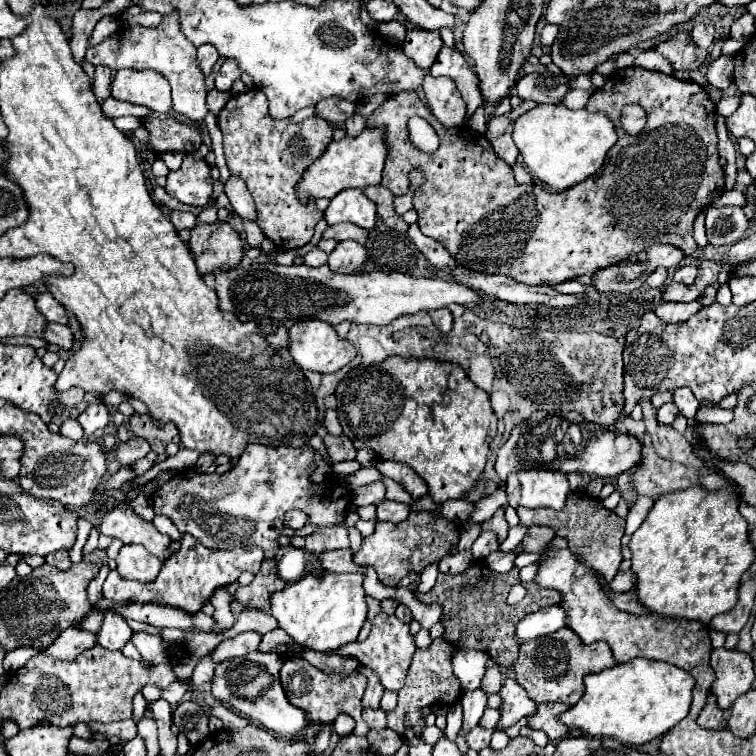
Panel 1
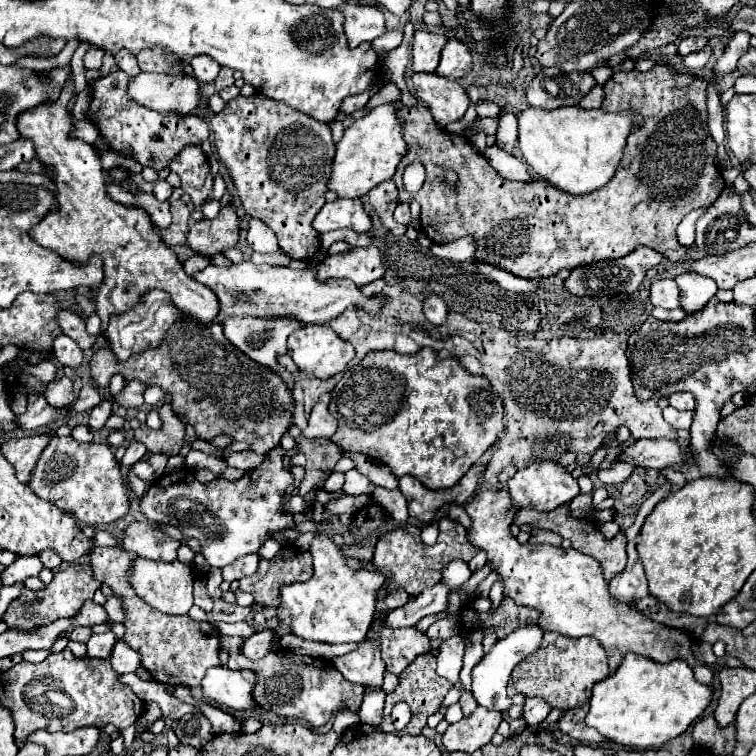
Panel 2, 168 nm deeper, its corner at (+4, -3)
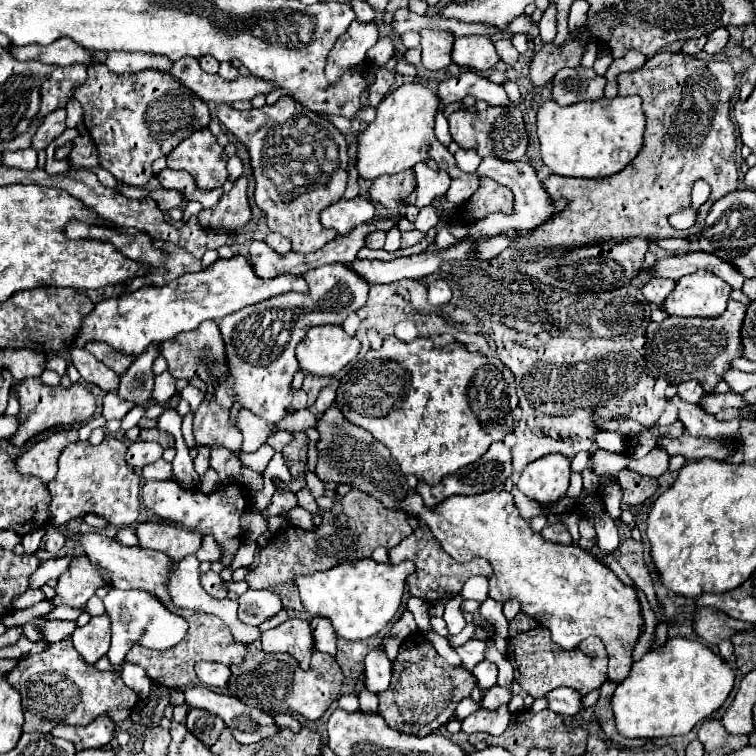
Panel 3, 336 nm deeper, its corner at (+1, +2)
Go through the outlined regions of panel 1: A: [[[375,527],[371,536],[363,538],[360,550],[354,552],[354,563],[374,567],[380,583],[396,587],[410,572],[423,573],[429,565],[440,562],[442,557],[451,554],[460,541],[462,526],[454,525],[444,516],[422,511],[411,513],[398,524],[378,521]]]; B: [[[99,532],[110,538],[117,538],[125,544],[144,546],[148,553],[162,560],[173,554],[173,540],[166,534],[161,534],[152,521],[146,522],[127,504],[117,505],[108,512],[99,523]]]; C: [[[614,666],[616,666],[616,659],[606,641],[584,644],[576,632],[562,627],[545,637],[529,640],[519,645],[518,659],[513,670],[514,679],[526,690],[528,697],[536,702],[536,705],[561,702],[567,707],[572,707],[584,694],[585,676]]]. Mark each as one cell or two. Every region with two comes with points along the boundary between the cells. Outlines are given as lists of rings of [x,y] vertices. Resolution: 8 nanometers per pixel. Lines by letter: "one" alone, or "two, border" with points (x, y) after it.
A: one
B: one
C: one

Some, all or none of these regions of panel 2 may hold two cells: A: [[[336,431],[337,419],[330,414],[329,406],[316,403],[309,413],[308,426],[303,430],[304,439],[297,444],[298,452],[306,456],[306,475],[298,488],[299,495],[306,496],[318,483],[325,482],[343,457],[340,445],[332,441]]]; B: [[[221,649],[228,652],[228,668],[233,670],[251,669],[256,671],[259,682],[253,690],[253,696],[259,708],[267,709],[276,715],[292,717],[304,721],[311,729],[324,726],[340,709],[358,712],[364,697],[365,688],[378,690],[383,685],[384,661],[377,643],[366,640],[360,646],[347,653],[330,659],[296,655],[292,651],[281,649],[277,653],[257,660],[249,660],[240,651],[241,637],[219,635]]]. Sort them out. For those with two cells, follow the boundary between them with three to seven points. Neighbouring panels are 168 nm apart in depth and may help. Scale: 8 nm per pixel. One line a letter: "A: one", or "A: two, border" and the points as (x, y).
A: two, border (304, 438), (318, 437), (331, 438)
B: two, border (331, 660), (331, 663), (346, 678), (365, 687)

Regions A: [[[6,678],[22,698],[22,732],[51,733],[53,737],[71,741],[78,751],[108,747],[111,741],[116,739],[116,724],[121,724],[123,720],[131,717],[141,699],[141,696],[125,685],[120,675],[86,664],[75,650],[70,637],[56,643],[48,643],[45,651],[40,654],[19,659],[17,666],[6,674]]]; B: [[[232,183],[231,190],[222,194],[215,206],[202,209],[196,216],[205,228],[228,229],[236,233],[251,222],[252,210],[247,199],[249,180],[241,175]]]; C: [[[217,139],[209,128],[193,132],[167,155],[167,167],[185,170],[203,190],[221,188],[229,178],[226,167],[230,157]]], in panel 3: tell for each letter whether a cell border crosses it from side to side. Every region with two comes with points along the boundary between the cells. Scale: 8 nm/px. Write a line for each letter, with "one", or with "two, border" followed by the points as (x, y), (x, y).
A: two, border (115, 724), (108, 715), (102, 714), (85, 725), (60, 724), (49, 732)
B: one
C: one

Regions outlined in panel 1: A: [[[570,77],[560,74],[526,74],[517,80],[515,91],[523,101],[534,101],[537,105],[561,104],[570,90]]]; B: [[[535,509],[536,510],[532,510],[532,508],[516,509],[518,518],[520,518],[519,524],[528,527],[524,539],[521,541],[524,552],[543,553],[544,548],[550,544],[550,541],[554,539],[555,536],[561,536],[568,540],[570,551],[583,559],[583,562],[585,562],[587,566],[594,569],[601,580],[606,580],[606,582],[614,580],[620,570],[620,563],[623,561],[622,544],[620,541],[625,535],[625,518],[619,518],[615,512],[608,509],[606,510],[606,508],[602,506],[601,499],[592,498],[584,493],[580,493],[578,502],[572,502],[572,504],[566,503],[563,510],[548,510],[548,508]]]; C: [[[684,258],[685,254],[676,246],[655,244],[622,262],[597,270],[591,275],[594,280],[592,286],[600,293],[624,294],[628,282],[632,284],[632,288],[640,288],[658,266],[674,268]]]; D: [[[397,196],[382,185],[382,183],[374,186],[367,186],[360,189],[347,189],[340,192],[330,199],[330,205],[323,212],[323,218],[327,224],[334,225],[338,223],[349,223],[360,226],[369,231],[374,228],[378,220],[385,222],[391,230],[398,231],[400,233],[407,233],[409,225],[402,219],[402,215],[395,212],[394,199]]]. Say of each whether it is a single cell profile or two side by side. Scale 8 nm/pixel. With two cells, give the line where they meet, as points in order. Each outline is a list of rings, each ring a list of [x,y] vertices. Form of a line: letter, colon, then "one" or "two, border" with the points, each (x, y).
A: one
B: two, border (528, 527), (533, 524), (548, 525), (556, 535)
C: one
D: two, border (362, 190), (375, 206), (378, 219)

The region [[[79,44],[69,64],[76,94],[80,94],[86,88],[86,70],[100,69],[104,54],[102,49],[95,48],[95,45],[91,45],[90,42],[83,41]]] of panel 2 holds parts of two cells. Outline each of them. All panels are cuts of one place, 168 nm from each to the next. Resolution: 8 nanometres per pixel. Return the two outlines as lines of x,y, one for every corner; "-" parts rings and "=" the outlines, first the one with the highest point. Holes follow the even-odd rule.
79,42
77,49
74,51
72,62
69,64
71,67
71,75
75,84
76,94
80,94
83,89
86,88
86,68
83,65
83,58
86,52
91,48
95,48
95,45
91,45
90,42
=
91,48
85,53
83,58
84,68
88,69
100,69
103,61
103,50
100,48

